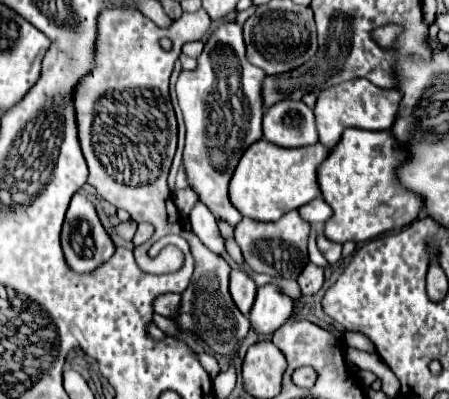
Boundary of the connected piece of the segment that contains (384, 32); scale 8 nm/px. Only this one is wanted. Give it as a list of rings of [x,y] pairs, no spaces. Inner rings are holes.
[[[382,25],[378,29],[372,31],[372,39],[382,47],[382,49],[390,49],[392,47],[392,41],[402,33],[402,25]]]

